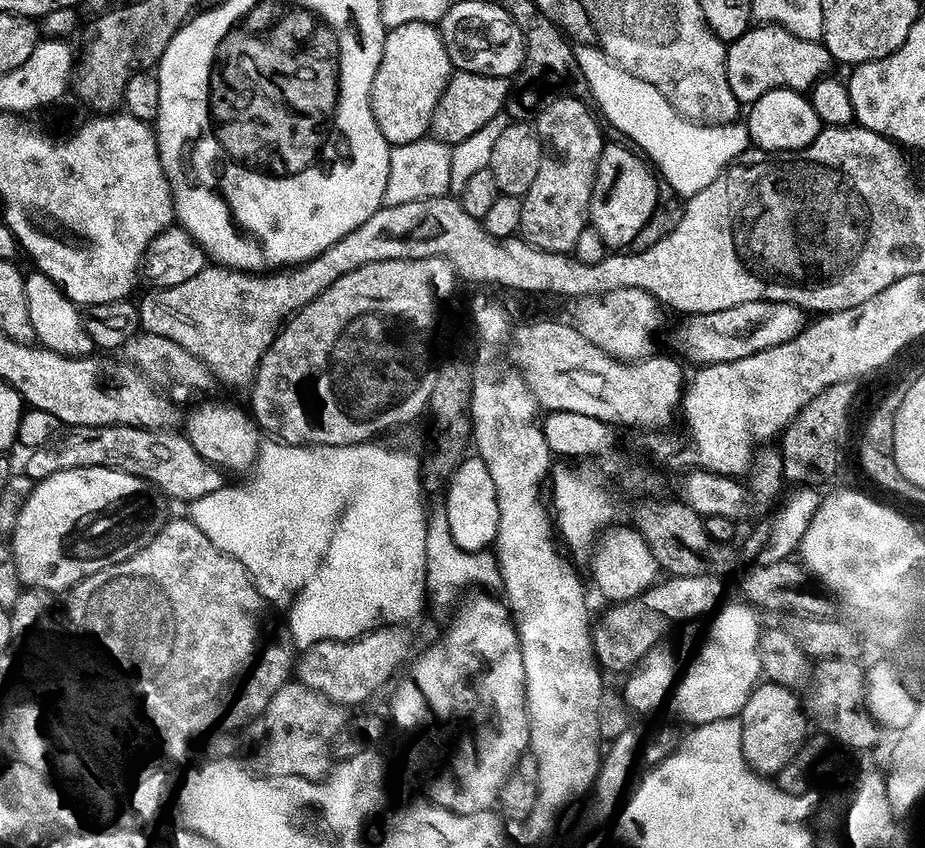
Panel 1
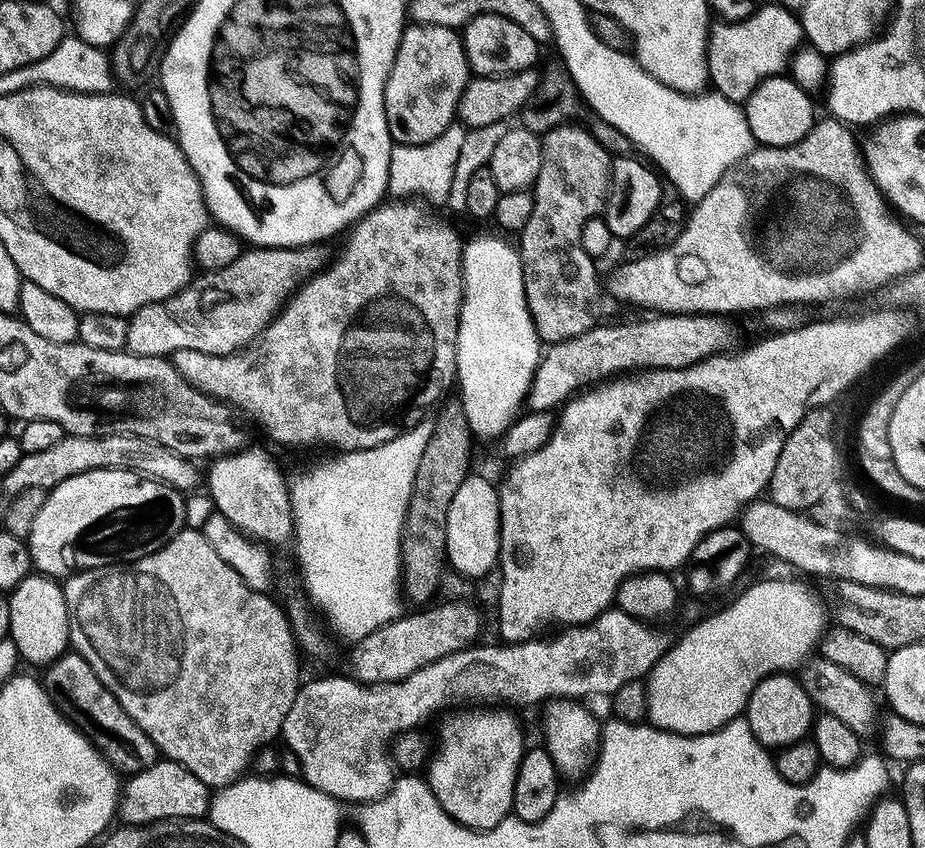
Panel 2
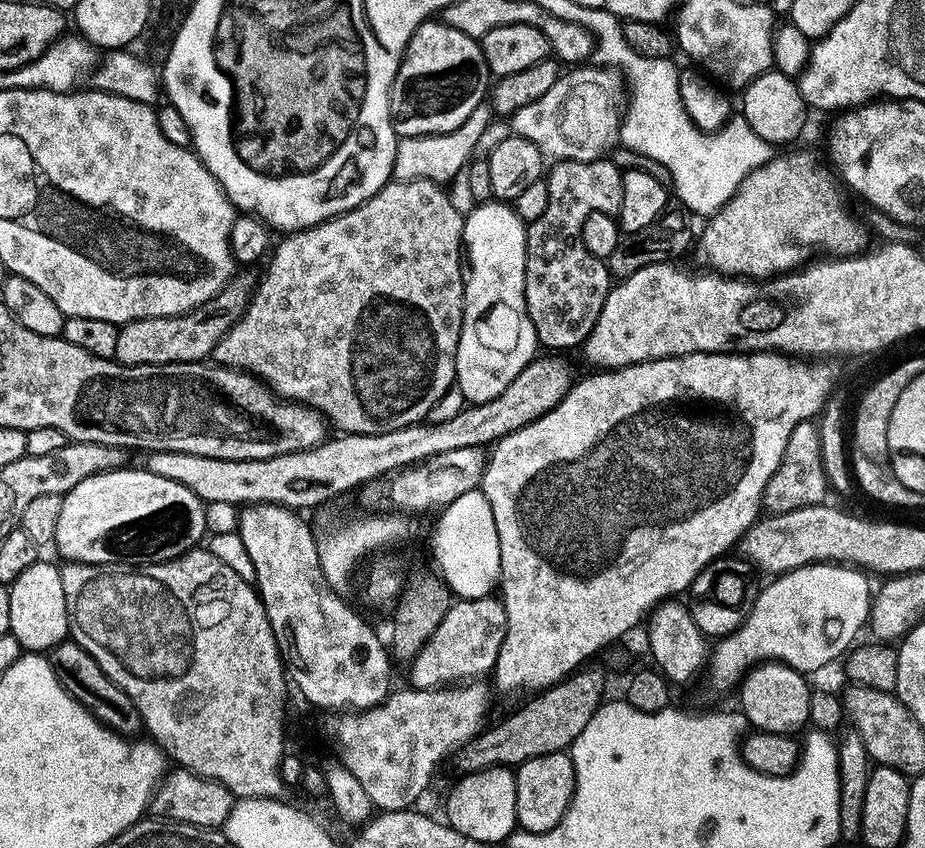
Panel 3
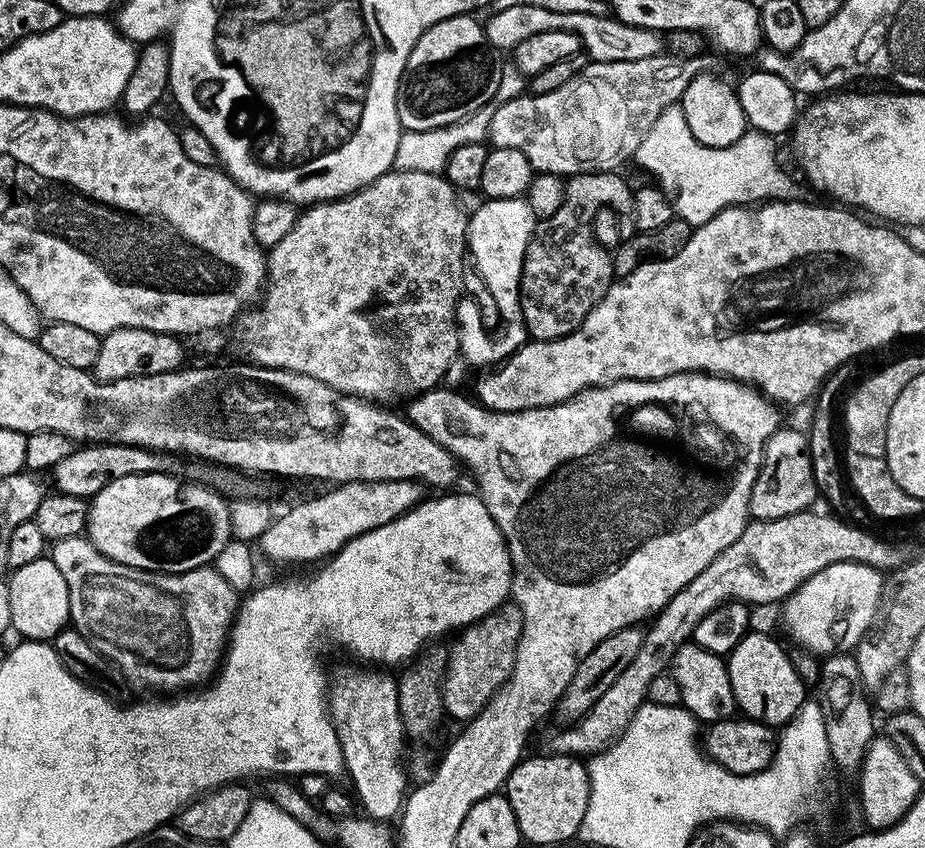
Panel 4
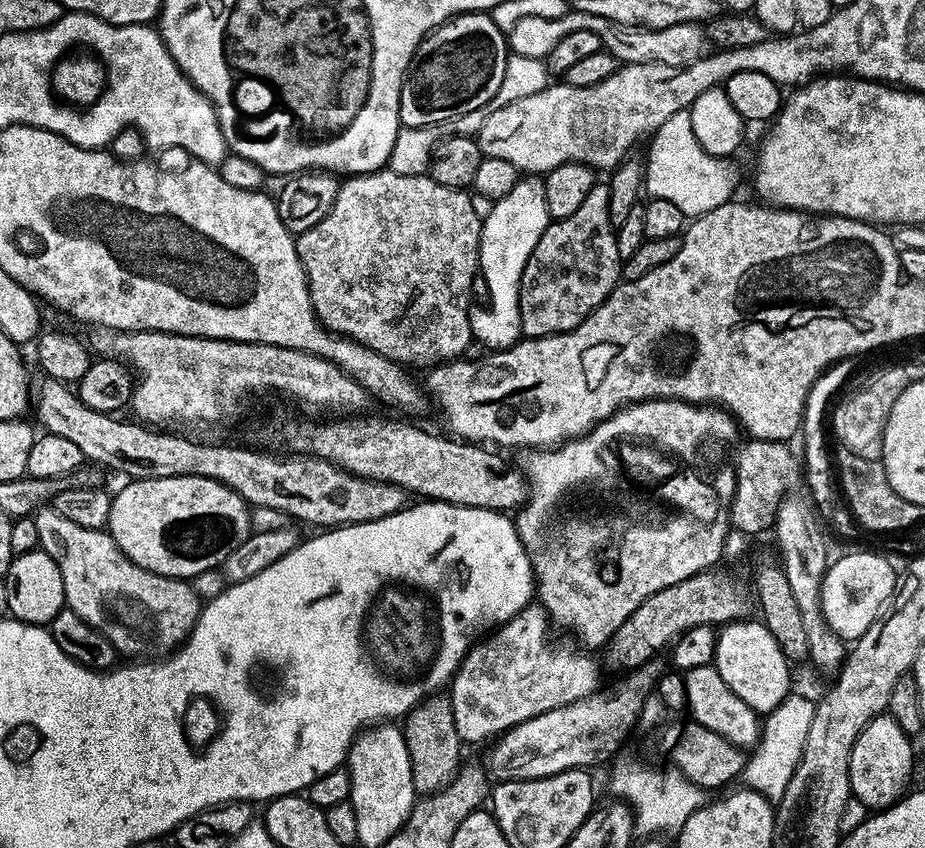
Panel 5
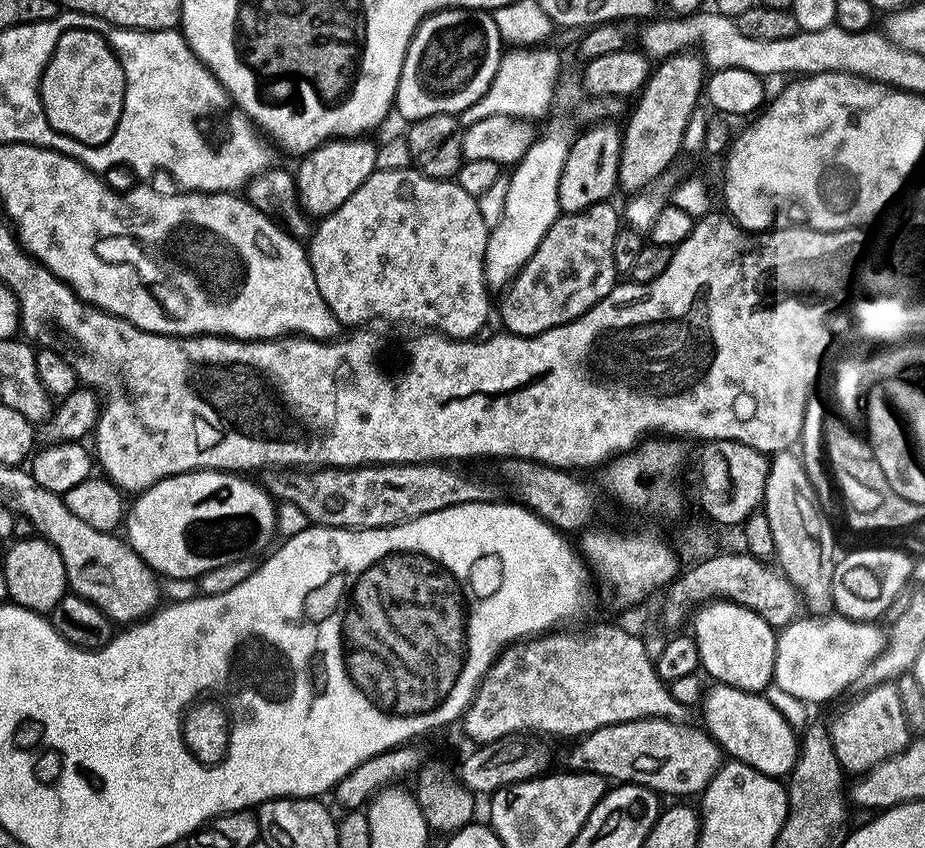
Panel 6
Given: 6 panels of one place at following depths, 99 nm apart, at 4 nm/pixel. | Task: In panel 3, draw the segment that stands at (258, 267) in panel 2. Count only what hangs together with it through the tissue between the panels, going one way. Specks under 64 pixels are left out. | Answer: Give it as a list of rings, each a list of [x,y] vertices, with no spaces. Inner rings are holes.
[[[234,278],[210,302],[193,312],[166,318],[142,318],[123,325],[118,334],[118,348],[115,359],[129,366],[143,364],[195,364],[211,357],[216,343],[237,324],[248,308],[250,284],[241,278]]]

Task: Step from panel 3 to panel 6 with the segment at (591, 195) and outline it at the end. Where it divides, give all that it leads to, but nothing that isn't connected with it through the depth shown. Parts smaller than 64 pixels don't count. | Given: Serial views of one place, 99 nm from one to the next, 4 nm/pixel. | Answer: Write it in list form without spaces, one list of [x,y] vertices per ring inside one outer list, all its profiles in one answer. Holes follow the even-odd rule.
[[[615,203],[595,204],[581,212],[557,216],[546,230],[538,250],[507,285],[500,300],[503,331],[513,336],[541,336],[546,330],[576,320],[590,310],[618,283],[614,264],[614,238],[622,229],[622,216]]]

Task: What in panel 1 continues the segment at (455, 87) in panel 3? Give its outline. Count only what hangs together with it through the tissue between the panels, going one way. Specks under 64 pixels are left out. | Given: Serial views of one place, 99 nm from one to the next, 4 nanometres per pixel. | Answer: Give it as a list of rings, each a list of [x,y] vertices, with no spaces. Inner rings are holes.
[[[412,21],[389,27],[384,34],[382,62],[378,62],[378,70],[374,74],[374,79],[368,84],[366,96],[368,117],[378,138],[388,146],[417,139],[421,135],[428,111],[434,106],[434,100],[438,98],[438,92],[442,90],[446,78],[452,75],[454,69],[440,37],[440,29],[435,23]]]

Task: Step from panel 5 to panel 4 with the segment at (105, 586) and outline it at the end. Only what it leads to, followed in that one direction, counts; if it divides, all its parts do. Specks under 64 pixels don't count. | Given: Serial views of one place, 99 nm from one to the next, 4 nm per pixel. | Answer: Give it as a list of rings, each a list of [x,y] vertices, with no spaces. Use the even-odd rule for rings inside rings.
[[[83,535],[55,541],[50,548],[50,559],[54,562],[54,566],[58,566],[58,570],[62,570],[62,578],[66,578],[66,590],[70,590],[71,627],[76,628],[78,634],[82,634],[82,638],[86,638],[86,642],[90,642],[90,646],[98,650],[98,654],[105,656],[120,671],[121,676],[129,685],[137,684],[140,688],[149,688],[152,691],[149,693],[152,694],[180,694],[193,686],[203,685],[219,669],[226,651],[228,633],[236,618],[238,593],[216,572],[215,567],[195,568],[189,572],[147,572],[141,568],[131,568],[106,558],[92,545],[91,540]]]

